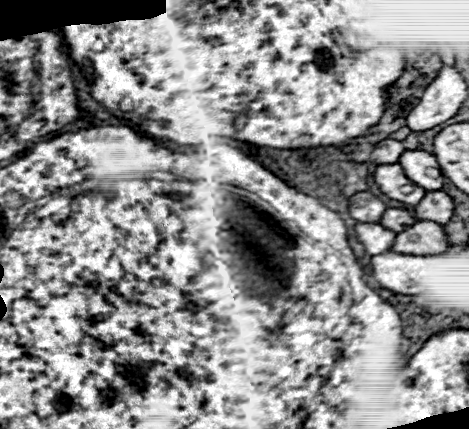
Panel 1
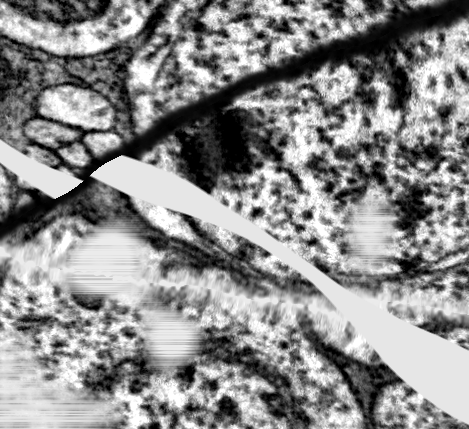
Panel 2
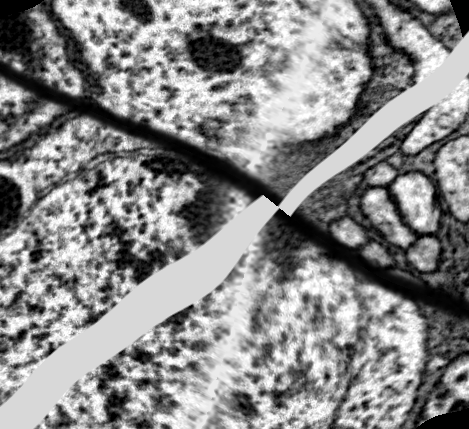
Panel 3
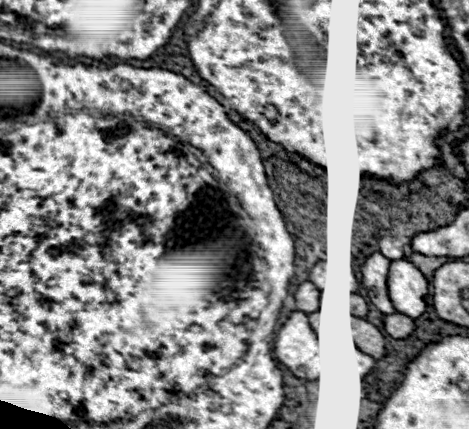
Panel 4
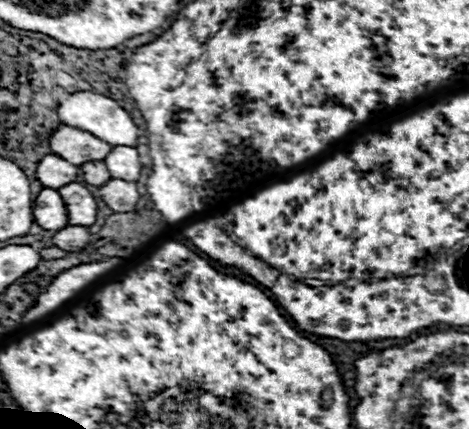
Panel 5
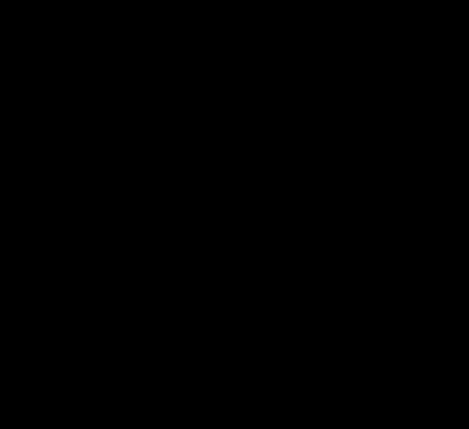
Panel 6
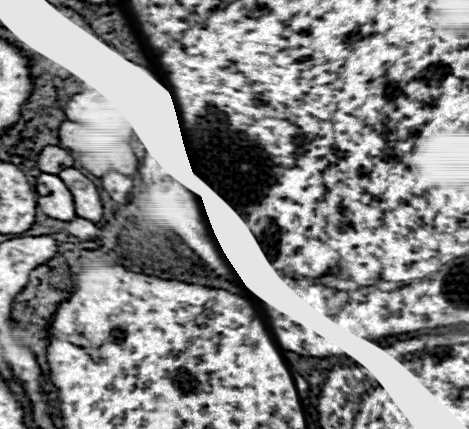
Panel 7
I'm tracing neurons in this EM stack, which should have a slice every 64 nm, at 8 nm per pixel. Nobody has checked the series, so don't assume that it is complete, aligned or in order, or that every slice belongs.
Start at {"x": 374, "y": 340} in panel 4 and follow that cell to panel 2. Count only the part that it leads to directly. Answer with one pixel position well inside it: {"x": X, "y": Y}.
{"x": 46, "y": 134}

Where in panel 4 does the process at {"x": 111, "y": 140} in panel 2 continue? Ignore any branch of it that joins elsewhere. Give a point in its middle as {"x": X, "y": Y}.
{"x": 306, "y": 296}

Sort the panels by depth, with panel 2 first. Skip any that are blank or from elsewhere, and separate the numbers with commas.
2, 5, 1, 7, 3, 4

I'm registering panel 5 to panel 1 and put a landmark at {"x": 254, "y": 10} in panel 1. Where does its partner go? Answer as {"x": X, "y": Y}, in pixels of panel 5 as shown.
{"x": 159, "y": 385}

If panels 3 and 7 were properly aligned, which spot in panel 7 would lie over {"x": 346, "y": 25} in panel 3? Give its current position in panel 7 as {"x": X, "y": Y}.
{"x": 81, "y": 367}

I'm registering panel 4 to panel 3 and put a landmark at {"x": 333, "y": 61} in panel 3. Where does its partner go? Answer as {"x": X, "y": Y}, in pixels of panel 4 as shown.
{"x": 422, "y": 143}

